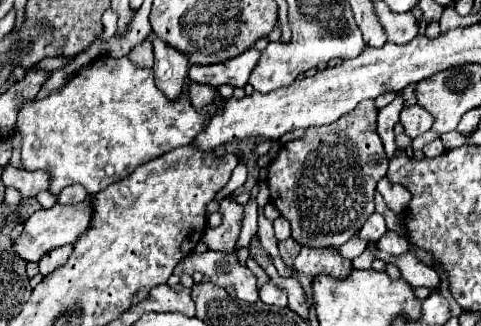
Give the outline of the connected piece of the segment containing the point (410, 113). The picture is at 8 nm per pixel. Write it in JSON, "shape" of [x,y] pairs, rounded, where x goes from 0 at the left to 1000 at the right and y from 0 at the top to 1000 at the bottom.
{"shape":[[[861,322],[861,328],[840,328],[840,334],[836,334],[832,377],[840,383],[840,408],[844,408],[852,426],[861,426],[861,420],[886,408],[886,402],[898,390],[902,359],[898,359],[886,334]]]}

